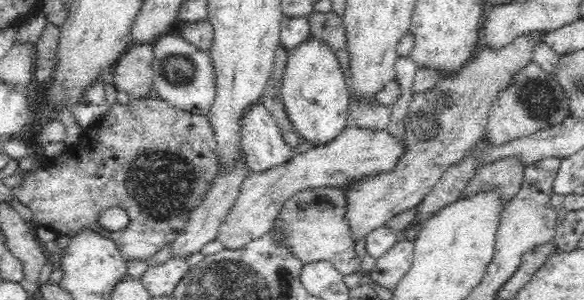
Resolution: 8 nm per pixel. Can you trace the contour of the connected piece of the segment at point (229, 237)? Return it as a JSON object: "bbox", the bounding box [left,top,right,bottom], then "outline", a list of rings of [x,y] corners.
{"bbox":[215,124,405,250],"outline":[[[348,124],[344,131],[334,137],[332,142],[324,144],[324,146],[313,146],[306,152],[296,153],[290,160],[280,166],[276,166],[272,169],[262,170],[262,172],[250,173],[242,183],[238,198],[230,208],[227,220],[220,226],[218,234],[216,234],[215,240],[218,241],[224,249],[234,250],[244,246],[247,242],[261,238],[269,233],[274,220],[278,218],[280,214],[281,206],[294,194],[305,189],[320,188],[323,186],[338,187],[344,184],[346,181],[358,180],[367,177],[368,175],[376,172],[388,172],[396,166],[398,158],[404,154],[405,143],[396,142],[396,138],[392,136],[386,130],[369,130],[355,127]]]}

